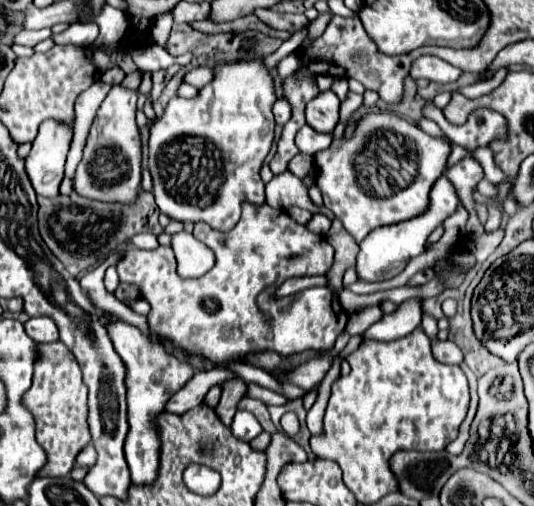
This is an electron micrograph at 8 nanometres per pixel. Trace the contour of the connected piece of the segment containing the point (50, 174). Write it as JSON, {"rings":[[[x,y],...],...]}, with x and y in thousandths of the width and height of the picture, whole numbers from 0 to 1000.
{"rings":[[[92,233],[73,249],[73,265],[62,277],[62,292],[51,308],[51,344],[58,344],[58,364],[66,368],[69,383],[92,391],[110,383],[110,364],[122,352],[122,316],[133,292],[133,277],[137,277],[137,241],[125,245]]]}

